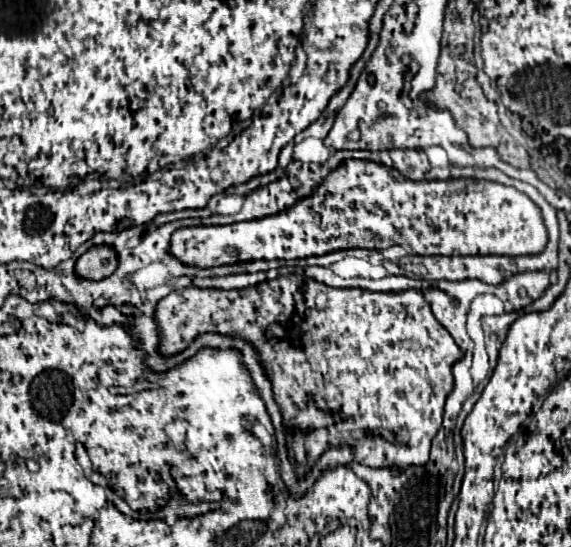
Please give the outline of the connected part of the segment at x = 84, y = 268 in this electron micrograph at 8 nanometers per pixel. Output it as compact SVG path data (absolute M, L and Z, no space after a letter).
M92 247L76 261L76 271L82 279L106 279L114 273L118 261L110 247Z

